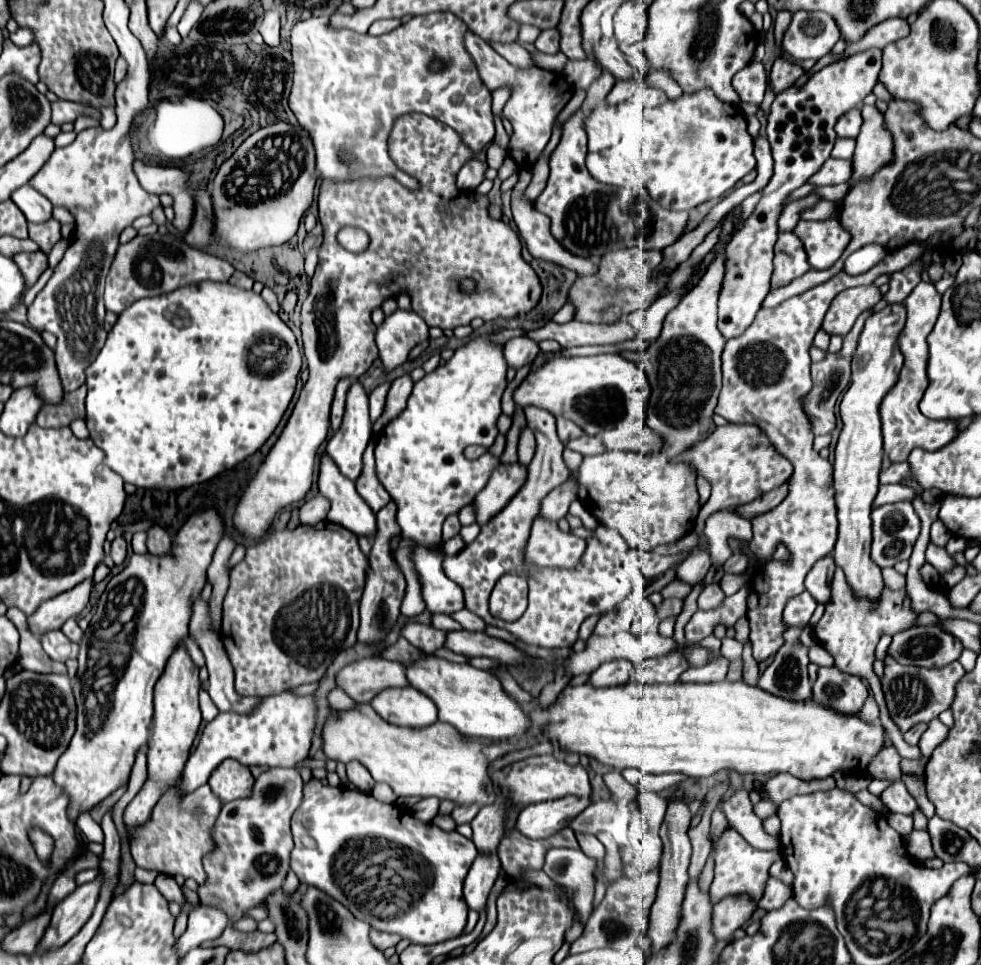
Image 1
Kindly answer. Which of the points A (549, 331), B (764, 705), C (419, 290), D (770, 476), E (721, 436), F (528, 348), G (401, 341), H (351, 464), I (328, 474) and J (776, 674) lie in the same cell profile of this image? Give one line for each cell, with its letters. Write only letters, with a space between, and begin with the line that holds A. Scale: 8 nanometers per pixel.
A
B
C
D E
F
G
H
I
J

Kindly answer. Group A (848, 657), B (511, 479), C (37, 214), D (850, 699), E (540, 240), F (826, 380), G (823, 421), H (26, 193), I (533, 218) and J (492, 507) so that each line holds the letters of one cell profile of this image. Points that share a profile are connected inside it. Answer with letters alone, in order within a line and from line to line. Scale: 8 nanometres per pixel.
A
B J
C H
D
E I
F G

